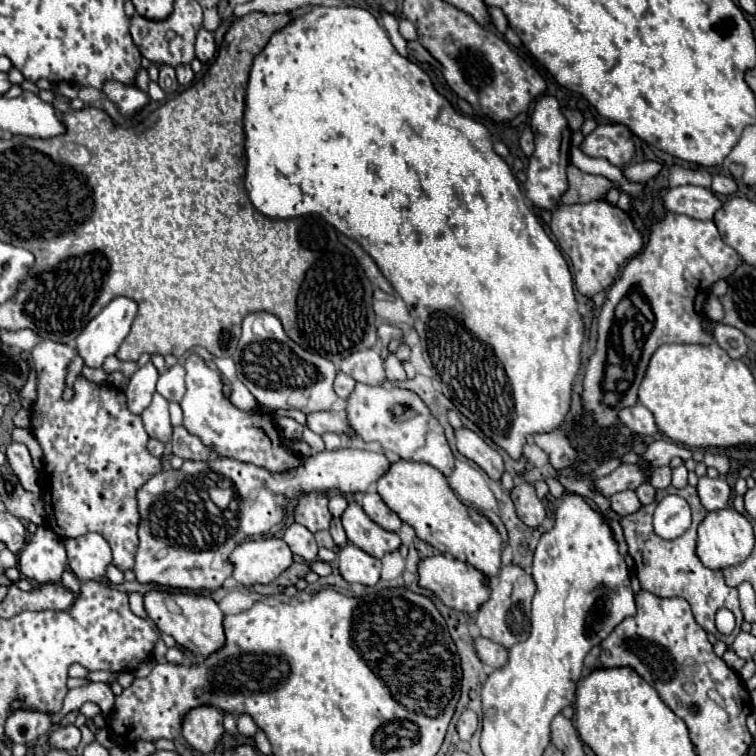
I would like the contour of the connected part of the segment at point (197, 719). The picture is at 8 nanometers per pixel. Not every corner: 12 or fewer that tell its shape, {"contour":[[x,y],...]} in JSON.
{"contour":[[211,705],[191,709],[183,737],[211,753],[223,737],[223,713]]}

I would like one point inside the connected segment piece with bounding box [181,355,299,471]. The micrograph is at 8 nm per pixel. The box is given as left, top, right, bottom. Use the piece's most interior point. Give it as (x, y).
(250, 436)

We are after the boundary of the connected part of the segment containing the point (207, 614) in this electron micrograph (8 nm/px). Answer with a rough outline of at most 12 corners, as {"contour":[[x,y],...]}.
{"contour":[[145,593],[147,617],[207,657],[225,645],[211,597]]}

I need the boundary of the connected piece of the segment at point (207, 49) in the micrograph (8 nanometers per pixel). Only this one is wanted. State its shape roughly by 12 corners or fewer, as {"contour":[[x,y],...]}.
{"contour":[[207,29],[197,33],[197,59],[212,61],[217,53],[213,33]]}

